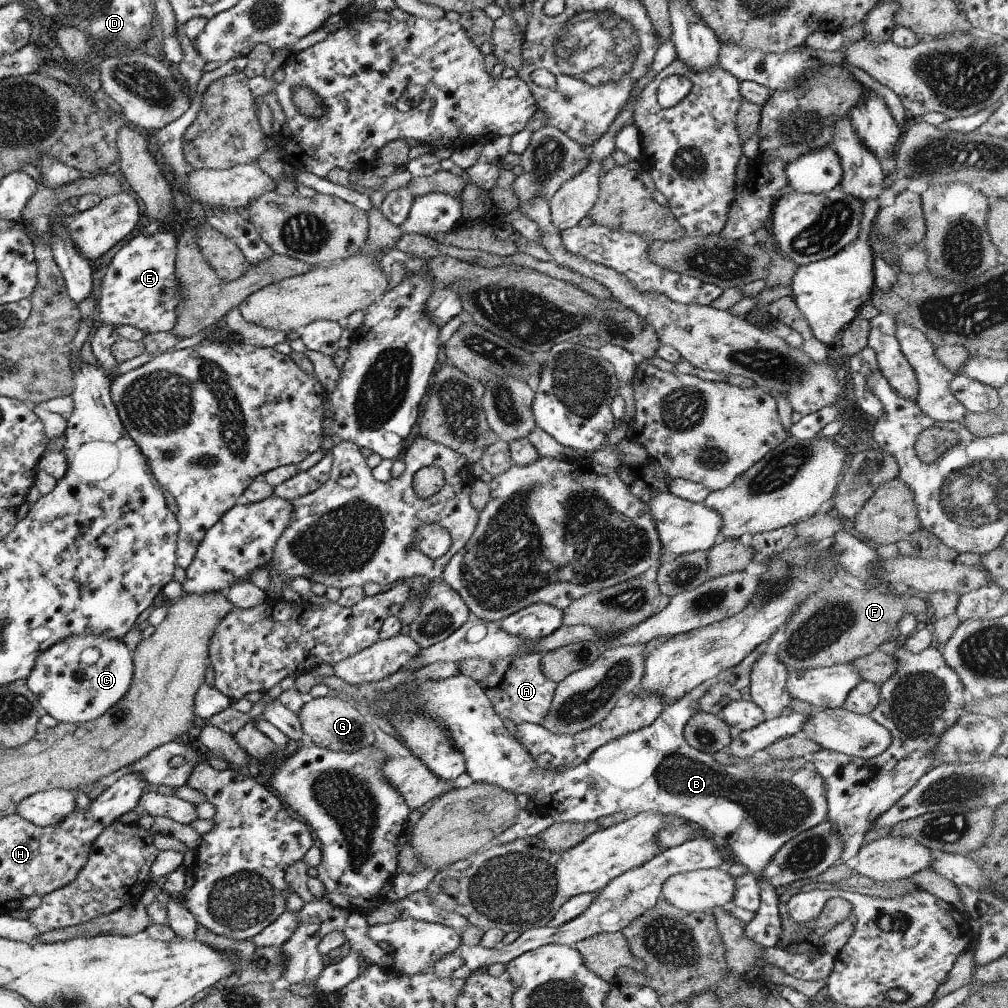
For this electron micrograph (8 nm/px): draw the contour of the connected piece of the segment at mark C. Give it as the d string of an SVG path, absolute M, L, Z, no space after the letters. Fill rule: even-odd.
M69 636L41 652L24 680L43 713L58 723L88 723L115 706L132 679L132 653L120 640Z

